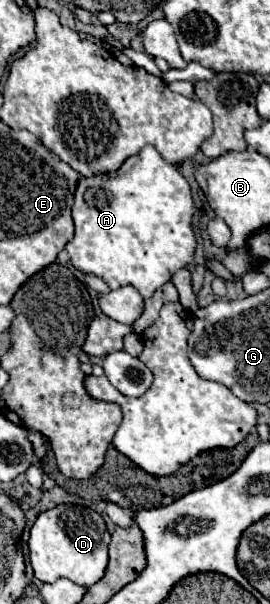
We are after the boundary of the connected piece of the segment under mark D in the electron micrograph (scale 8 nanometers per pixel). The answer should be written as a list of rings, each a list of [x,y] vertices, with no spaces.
[[[57,505],[37,517],[29,537],[29,557],[35,577],[43,583],[55,583],[67,577],[79,585],[91,587],[105,575],[107,545],[111,535],[103,517],[83,505]]]

